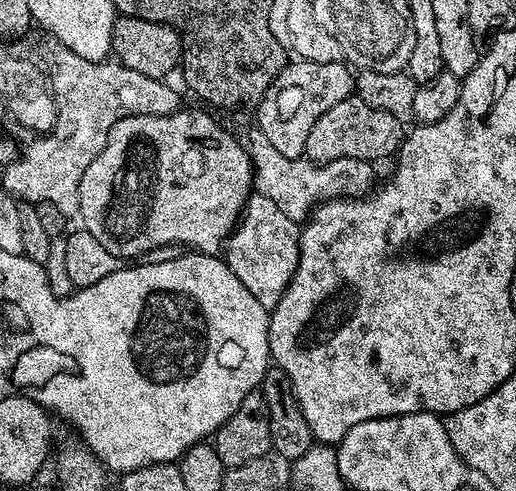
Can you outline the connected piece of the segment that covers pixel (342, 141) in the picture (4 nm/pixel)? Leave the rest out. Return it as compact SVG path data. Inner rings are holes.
M356 96L347 100L339 100L335 108L323 112L319 120L315 120L315 128L311 128L311 136L307 136L307 148L304 157L309 161L330 162L340 158L363 158L378 160L396 155L405 140L406 127L391 112L379 112L379 108L371 108L371 104Z

